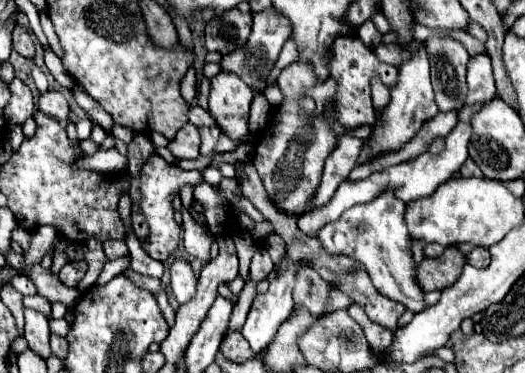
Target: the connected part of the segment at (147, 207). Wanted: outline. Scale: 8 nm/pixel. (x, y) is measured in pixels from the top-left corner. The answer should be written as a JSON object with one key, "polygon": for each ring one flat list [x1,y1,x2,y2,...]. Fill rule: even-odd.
{"polygon":[[157,154,149,156,145,166,141,168,141,178,139,178,141,196,139,196,137,204,139,204,139,212,143,214,143,218,147,222,147,228,149,228,147,240,141,242,141,246,151,258,155,258,159,262,165,262,165,260,169,260,173,256,173,252,175,252,175,248,177,248,177,244,181,240,181,225,177,225,175,221,171,196,173,196,173,192,179,192,185,184,195,186,199,182,203,182,201,172,197,172,197,170,187,172,187,170,181,170,177,166,171,166]]}

